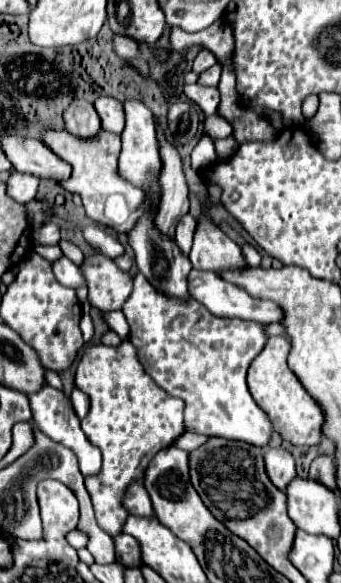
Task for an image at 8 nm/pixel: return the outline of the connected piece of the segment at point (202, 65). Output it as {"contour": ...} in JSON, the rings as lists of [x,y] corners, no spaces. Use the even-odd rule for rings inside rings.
{"contour":[[[200,50],[200,52],[198,52],[198,56],[194,58],[192,70],[194,70],[196,74],[200,74],[200,72],[208,70],[210,66],[214,66],[216,62],[218,62],[218,60],[216,60],[216,56],[214,56],[212,52],[208,52],[208,50]]]}

